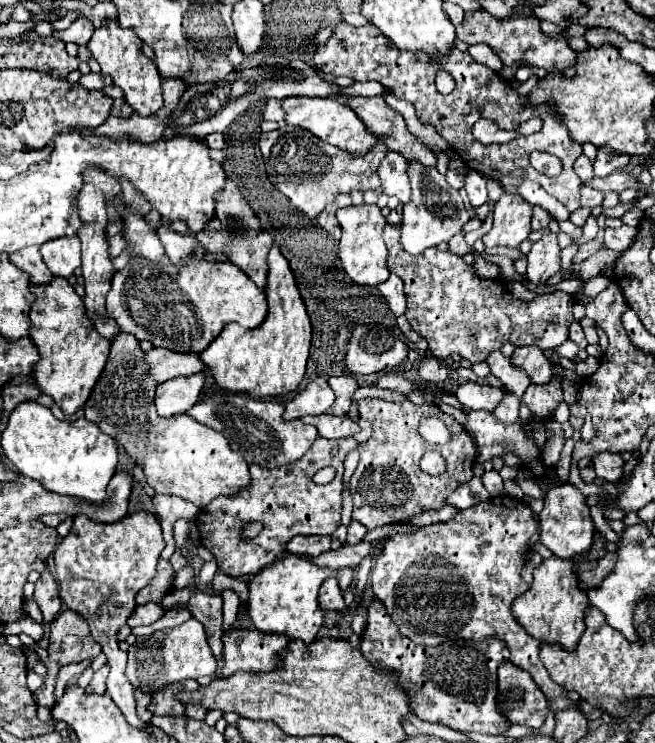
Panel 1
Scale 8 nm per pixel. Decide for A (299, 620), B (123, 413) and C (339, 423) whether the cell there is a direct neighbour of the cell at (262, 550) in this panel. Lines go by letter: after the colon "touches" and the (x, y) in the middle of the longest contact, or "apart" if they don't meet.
A: touches (266, 565)
B: touches (233, 494)
C: touches (335, 438)

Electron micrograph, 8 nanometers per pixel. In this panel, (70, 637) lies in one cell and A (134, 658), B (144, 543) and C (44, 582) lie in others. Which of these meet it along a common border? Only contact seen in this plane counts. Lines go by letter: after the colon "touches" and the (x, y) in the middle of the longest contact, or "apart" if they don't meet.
A: apart
B: touches (88, 626)
C: touches (56, 615)

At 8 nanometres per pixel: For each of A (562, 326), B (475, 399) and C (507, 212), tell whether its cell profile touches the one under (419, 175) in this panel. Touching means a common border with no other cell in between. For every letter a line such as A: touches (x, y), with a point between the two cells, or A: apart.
A: touches (408, 251)
B: apart
C: apart

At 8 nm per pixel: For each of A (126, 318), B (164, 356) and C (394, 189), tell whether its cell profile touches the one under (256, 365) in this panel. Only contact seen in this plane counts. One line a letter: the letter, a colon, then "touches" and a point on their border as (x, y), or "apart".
A: touches (241, 325)
B: touches (202, 361)
C: apart

